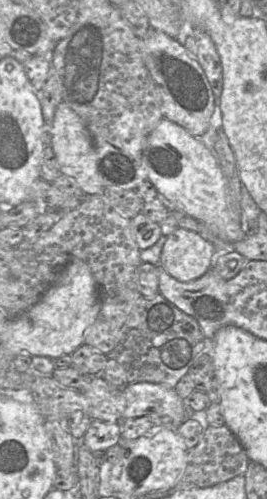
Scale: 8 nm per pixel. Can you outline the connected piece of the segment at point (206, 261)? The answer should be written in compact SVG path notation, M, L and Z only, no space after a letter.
M178 227L166 236L160 264L173 278L190 282L213 266L216 250L199 233Z

